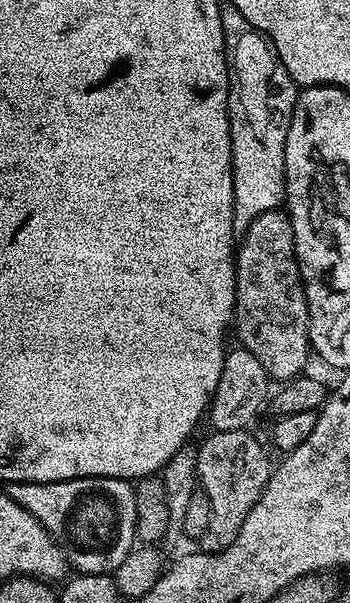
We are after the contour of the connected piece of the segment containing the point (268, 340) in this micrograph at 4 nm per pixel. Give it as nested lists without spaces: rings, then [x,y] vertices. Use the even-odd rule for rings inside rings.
[[[277,210],[258,214],[254,222],[242,233],[236,253],[236,311],[234,332],[240,335],[239,343],[268,371],[273,381],[295,380],[305,371],[304,363],[310,357],[308,343],[308,303],[304,297],[304,283],[300,280],[300,264],[296,261],[294,226],[287,211]]]

